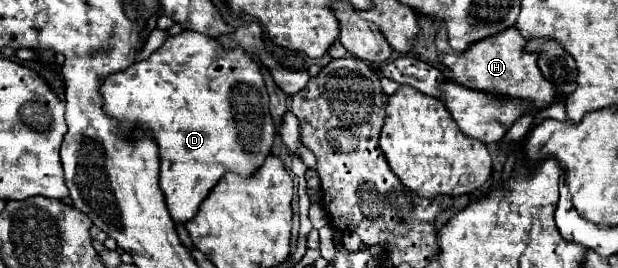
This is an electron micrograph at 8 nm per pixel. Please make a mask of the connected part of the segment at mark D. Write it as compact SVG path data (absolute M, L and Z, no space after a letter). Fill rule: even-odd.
M181 31L179 35L169 37L149 59L133 63L129 69L107 77L101 85L101 93L105 111L111 117L119 117L123 127L147 129L153 133L161 159L159 185L169 213L177 223L185 223L197 213L201 201L227 171L249 175L259 169L263 159L271 153L275 125L269 113L269 95L257 65L253 65L253 59L245 49L235 47L227 51L209 35L205 37L197 31ZM245 127L249 131L249 141L243 137Z

